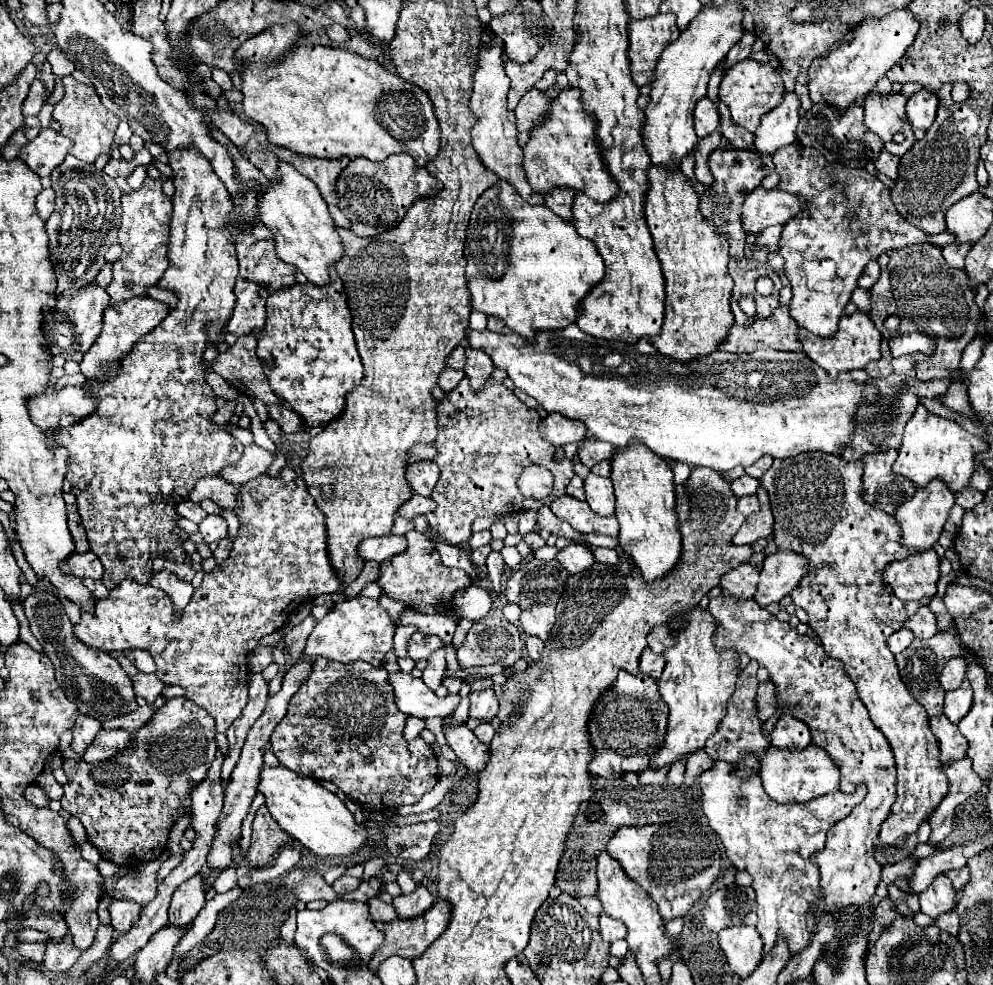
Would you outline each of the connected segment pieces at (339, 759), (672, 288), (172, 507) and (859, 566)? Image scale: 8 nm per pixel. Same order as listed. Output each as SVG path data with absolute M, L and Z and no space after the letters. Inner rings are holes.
M316 659L312 677L308 677L308 683L304 683L304 687L292 697L286 717L280 725L276 725L276 731L272 731L270 745L280 765L320 781L332 781L346 797L360 803L368 811L388 811L400 805L418 803L422 795L428 793L438 781L436 755L430 745L420 737L414 741L404 741L402 731L406 719L408 715L396 707L394 691L388 683L388 673L384 667L374 667L364 661L344 665L332 659Z
M650 167L648 183L646 221L666 281L664 325L662 331L648 341L670 359L690 363L714 353L718 345L726 341L734 325L734 315L730 311L734 281L728 275L728 243L724 235L712 231L712 221L700 215L698 195L682 173L664 175L660 167Z
M176 149L172 153L168 153L168 165L172 167L174 171L174 177L172 177L172 183L174 183L174 195L172 195L172 219L170 219L170 237L168 237L168 269L164 273L164 277L160 279L158 287L160 289L168 289L172 291L176 297L178 297L178 303L176 303L176 309L170 309L168 315L162 319L162 323L150 331L144 339L140 339L136 343L136 347L132 349L132 353L128 357L124 357L124 361L118 363L118 375L116 377L110 377L108 375L108 381L106 383L96 383L96 381L86 381L86 389L92 391L92 395L98 397L98 407L96 411L90 415L90 419L84 419L82 423L70 427L70 429L64 429L64 431L58 431L56 433L56 441L60 447L66 447L68 453L70 453L70 461L68 461L68 473L66 473L66 479L72 483L72 493L76 495L76 505L78 505L78 513L82 517L82 523L84 523L84 529L86 529L86 535L88 535L88 543L90 543L90 549L100 557L102 565L104 565L104 585L108 589L114 589L118 587L124 579L134 579L142 585L146 585L152 577L152 561L156 555L168 555L170 559L184 559L184 549L182 549L182 539L178 539L178 535L174 535L174 527L176 527L176 519L180 519L176 515L176 505L190 499L190 493L194 489L194 483L200 479L200 477L206 477L206 475L218 475L218 471L222 471L226 465L234 463L236 459L240 459L242 455L242 449L244 445L240 441L236 441L222 425L216 425L212 421L212 415L218 411L216 407L216 395L212 391L212 387L208 385L206 381L206 373L202 369L202 355L206 351L206 347L212 343L216 345L218 339L220 339L220 333L222 329L226 327L228 323L228 315L232 313L232 307L234 307L234 283L236 283L236 277L238 277L238 259L236 259L236 249L234 249L234 243L230 241L230 235L240 235L244 233L244 227L254 227L256 223L260 223L260 217L256 215L258 213L258 193L254 189L248 191L246 197L230 197L230 193L226 191L226 187L222 185L220 177L214 173L210 161L196 149Z
M814 451L796 455L796 459L794 457L784 461L776 459L760 479L760 485L770 495L776 547L806 551L810 559L808 575L790 593L792 603L808 613L810 627L820 637L824 653L830 655L832 659L842 661L846 675L856 685L858 697L870 711L872 723L886 735L892 753L896 757L896 771L898 771L896 801L892 805L888 819L882 823L880 831L882 845L894 845L896 839L906 837L908 833L916 833L918 825L930 817L940 799L948 793L946 791L948 777L944 773L944 765L938 759L938 743L928 727L928 715L924 707L910 697L908 689L904 687L896 671L894 655L886 647L888 635L892 635L892 631L898 631L900 623L908 615L904 603L896 599L896 595L892 595L892 589L888 585L884 585L882 569L892 561L906 559L908 555L912 555L912 551L904 551L904 547L900 547L900 527L896 527L896 521L890 515L884 515L884 511L870 507L862 501L862 471L864 471L862 461L844 461L842 457Z

